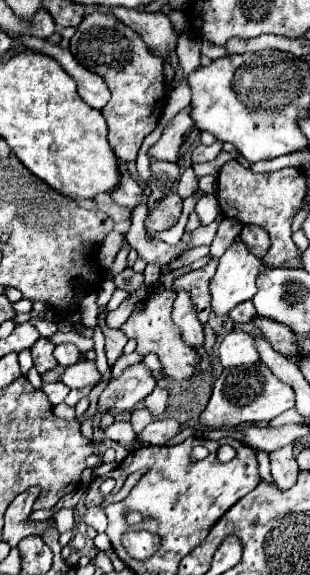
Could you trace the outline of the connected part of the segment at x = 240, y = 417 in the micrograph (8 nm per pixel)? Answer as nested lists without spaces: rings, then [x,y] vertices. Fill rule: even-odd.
[[[252,363],[242,367],[226,367],[214,383],[212,397],[204,409],[200,423],[206,427],[236,427],[240,423],[272,421],[286,409],[294,407],[294,391],[290,385],[272,377],[272,371],[264,363]],[[262,385],[262,387],[260,387]]]

